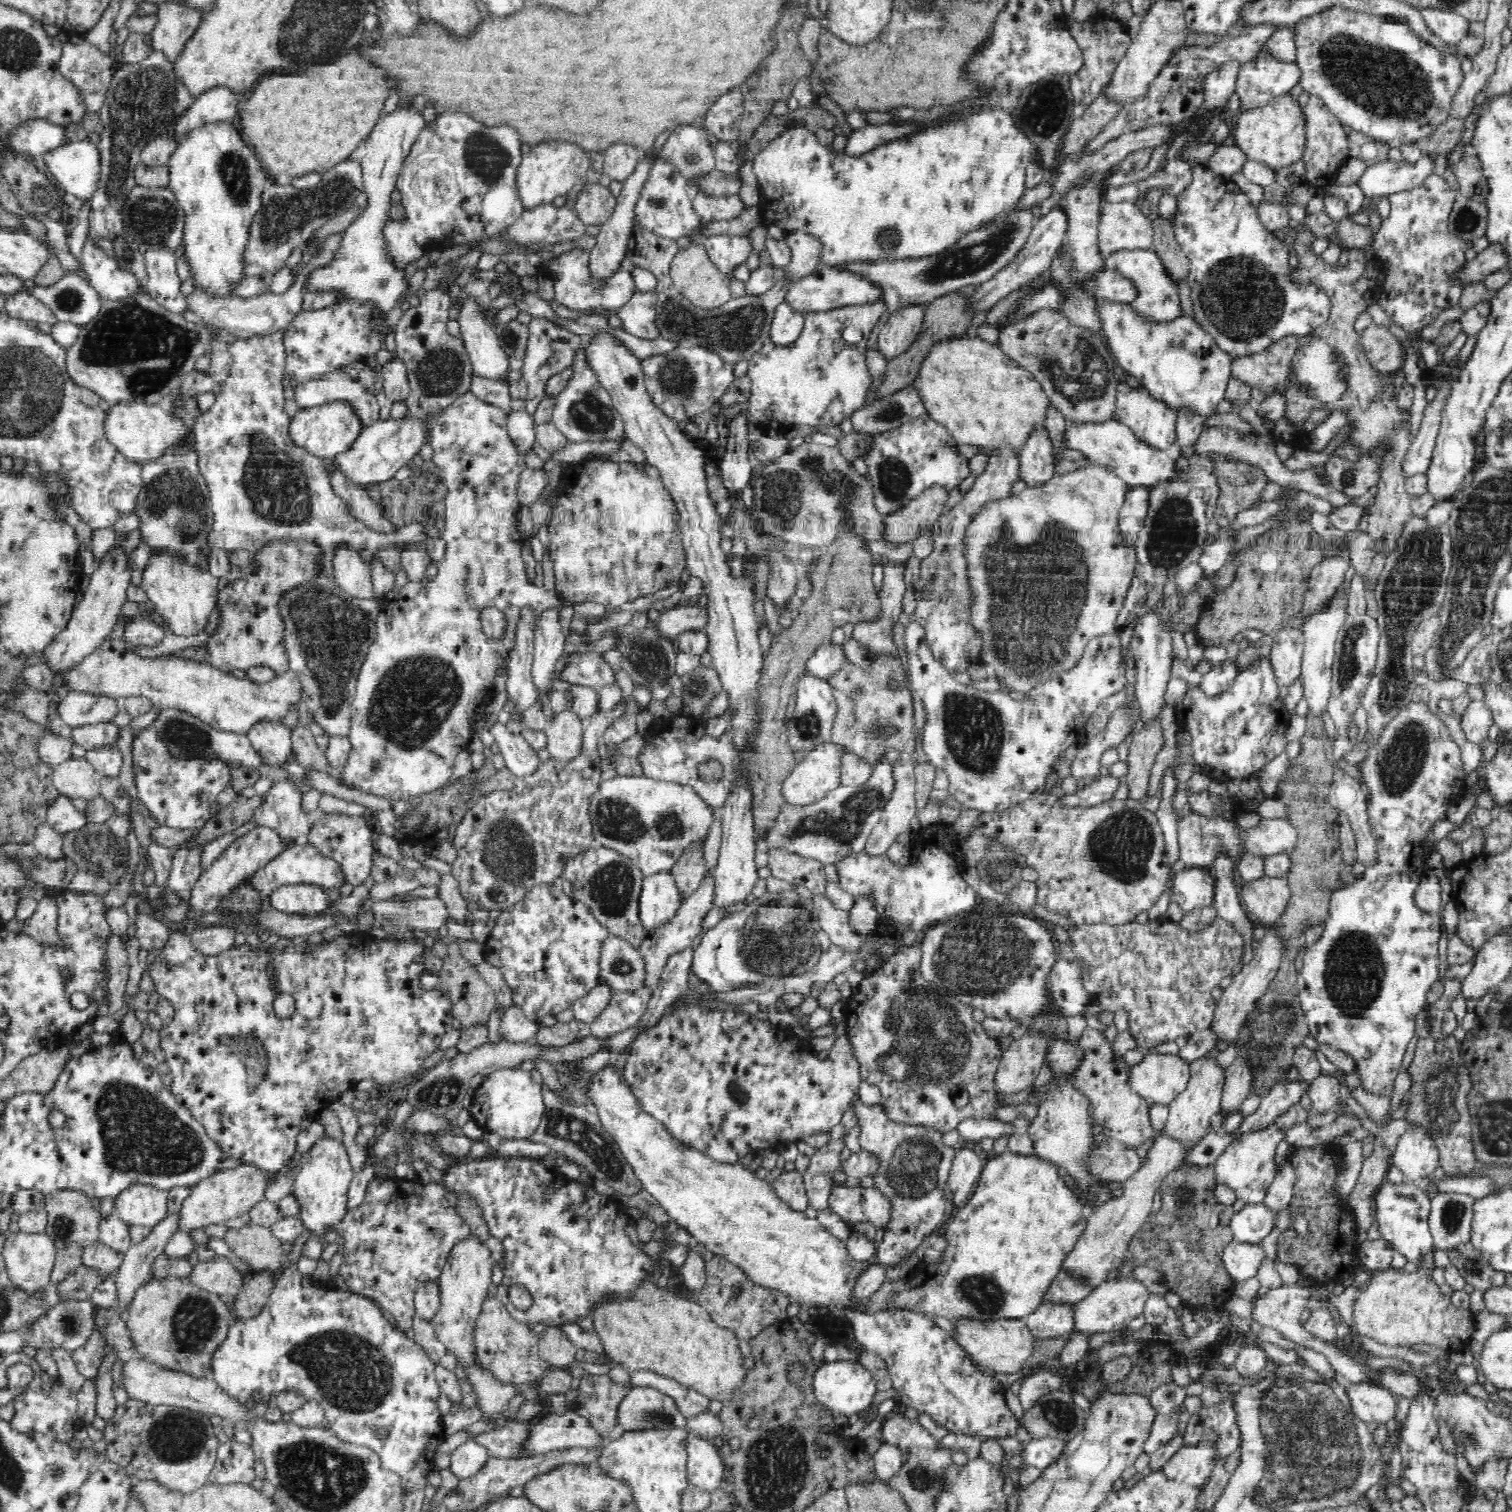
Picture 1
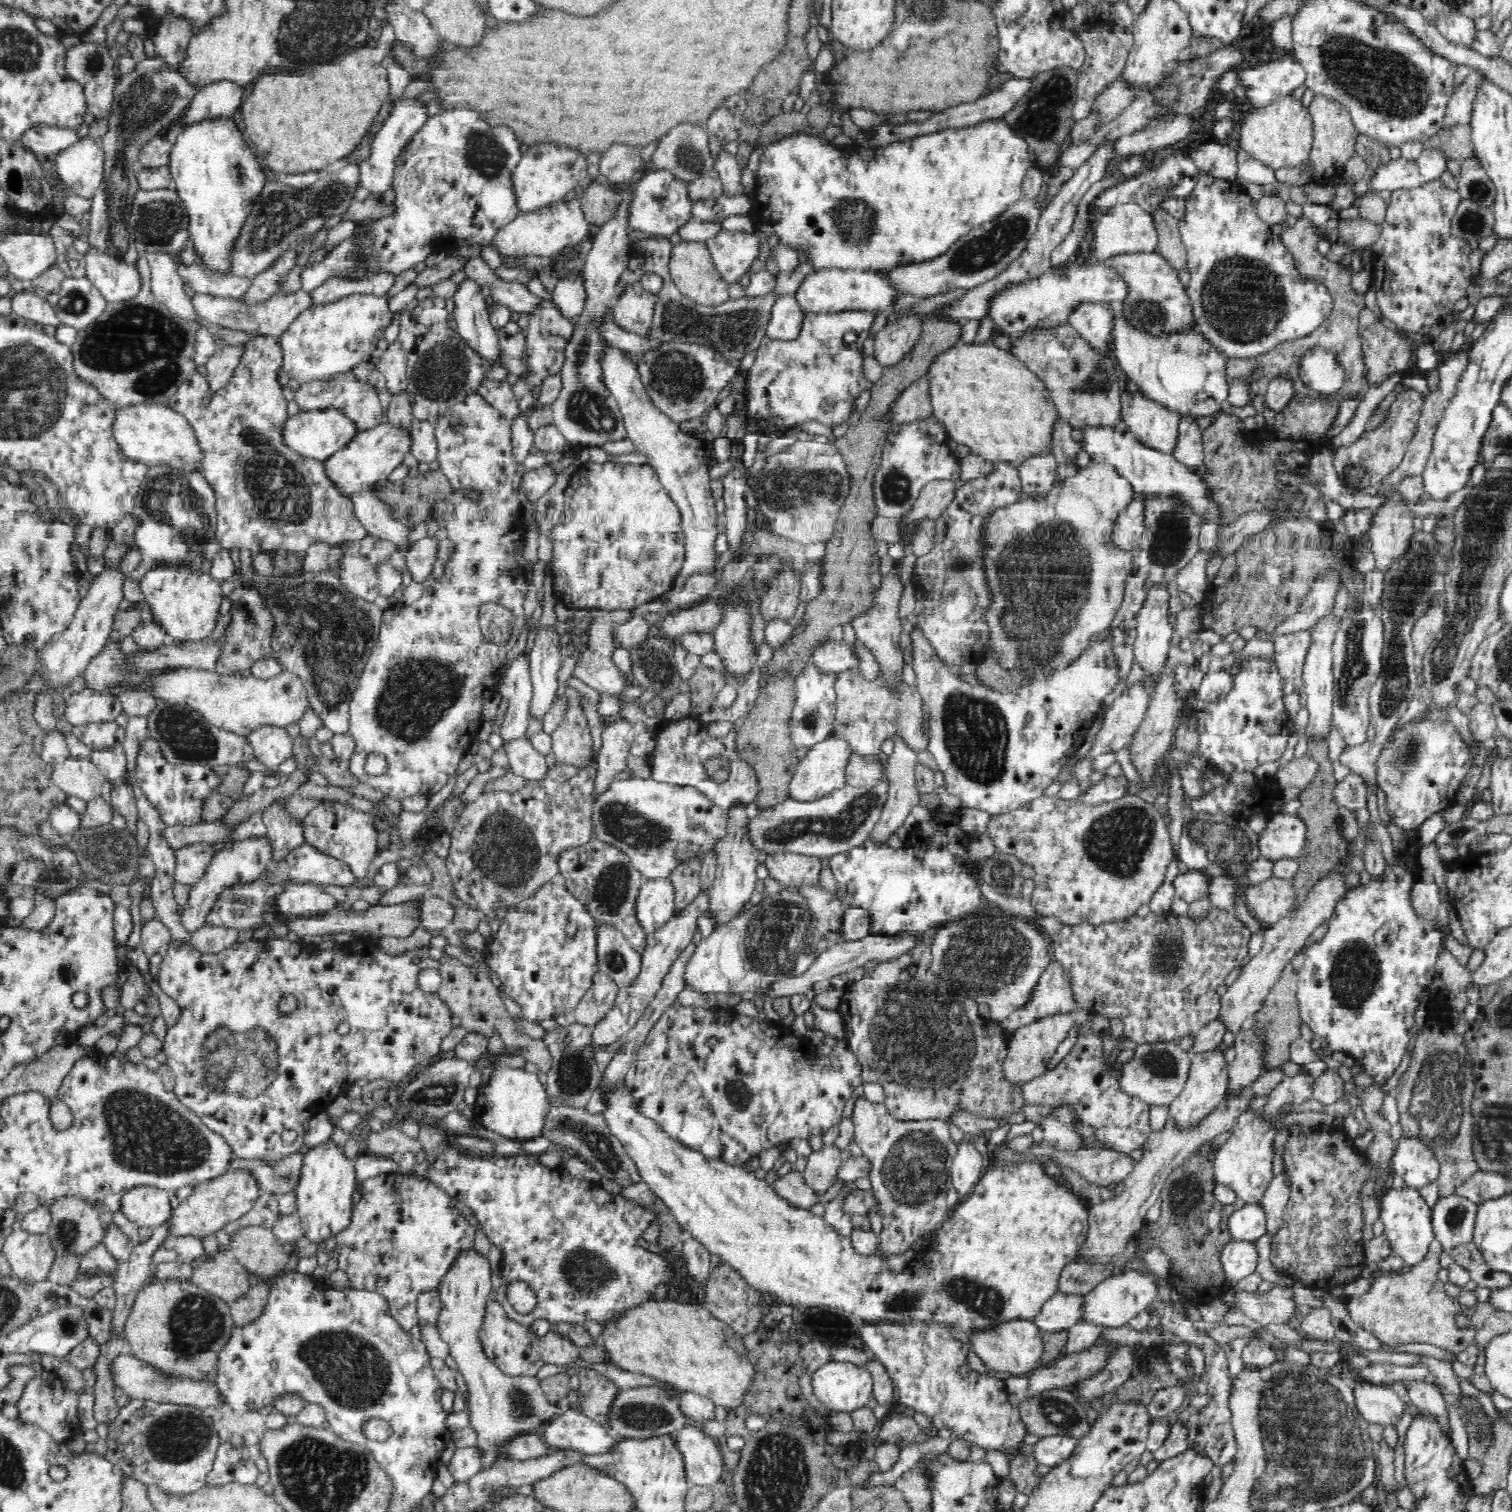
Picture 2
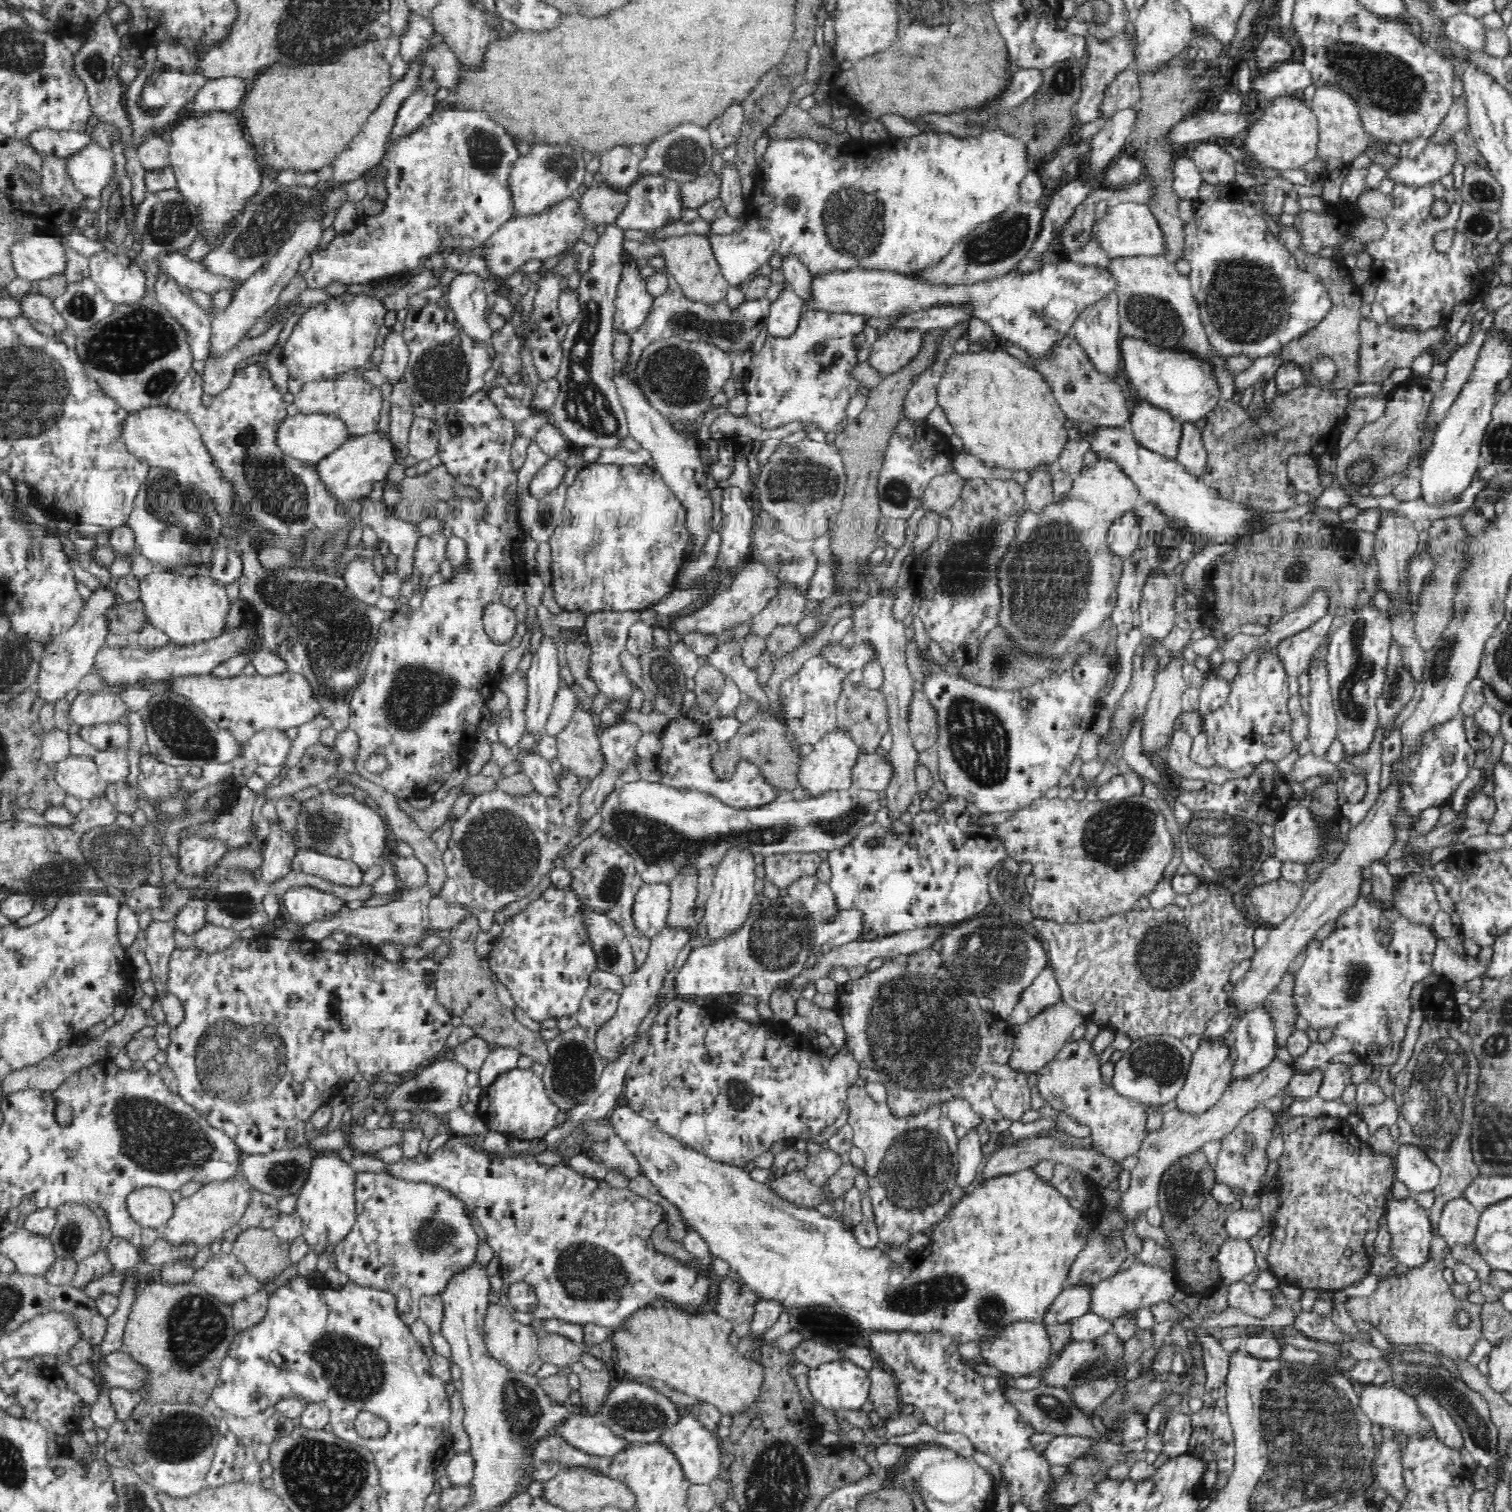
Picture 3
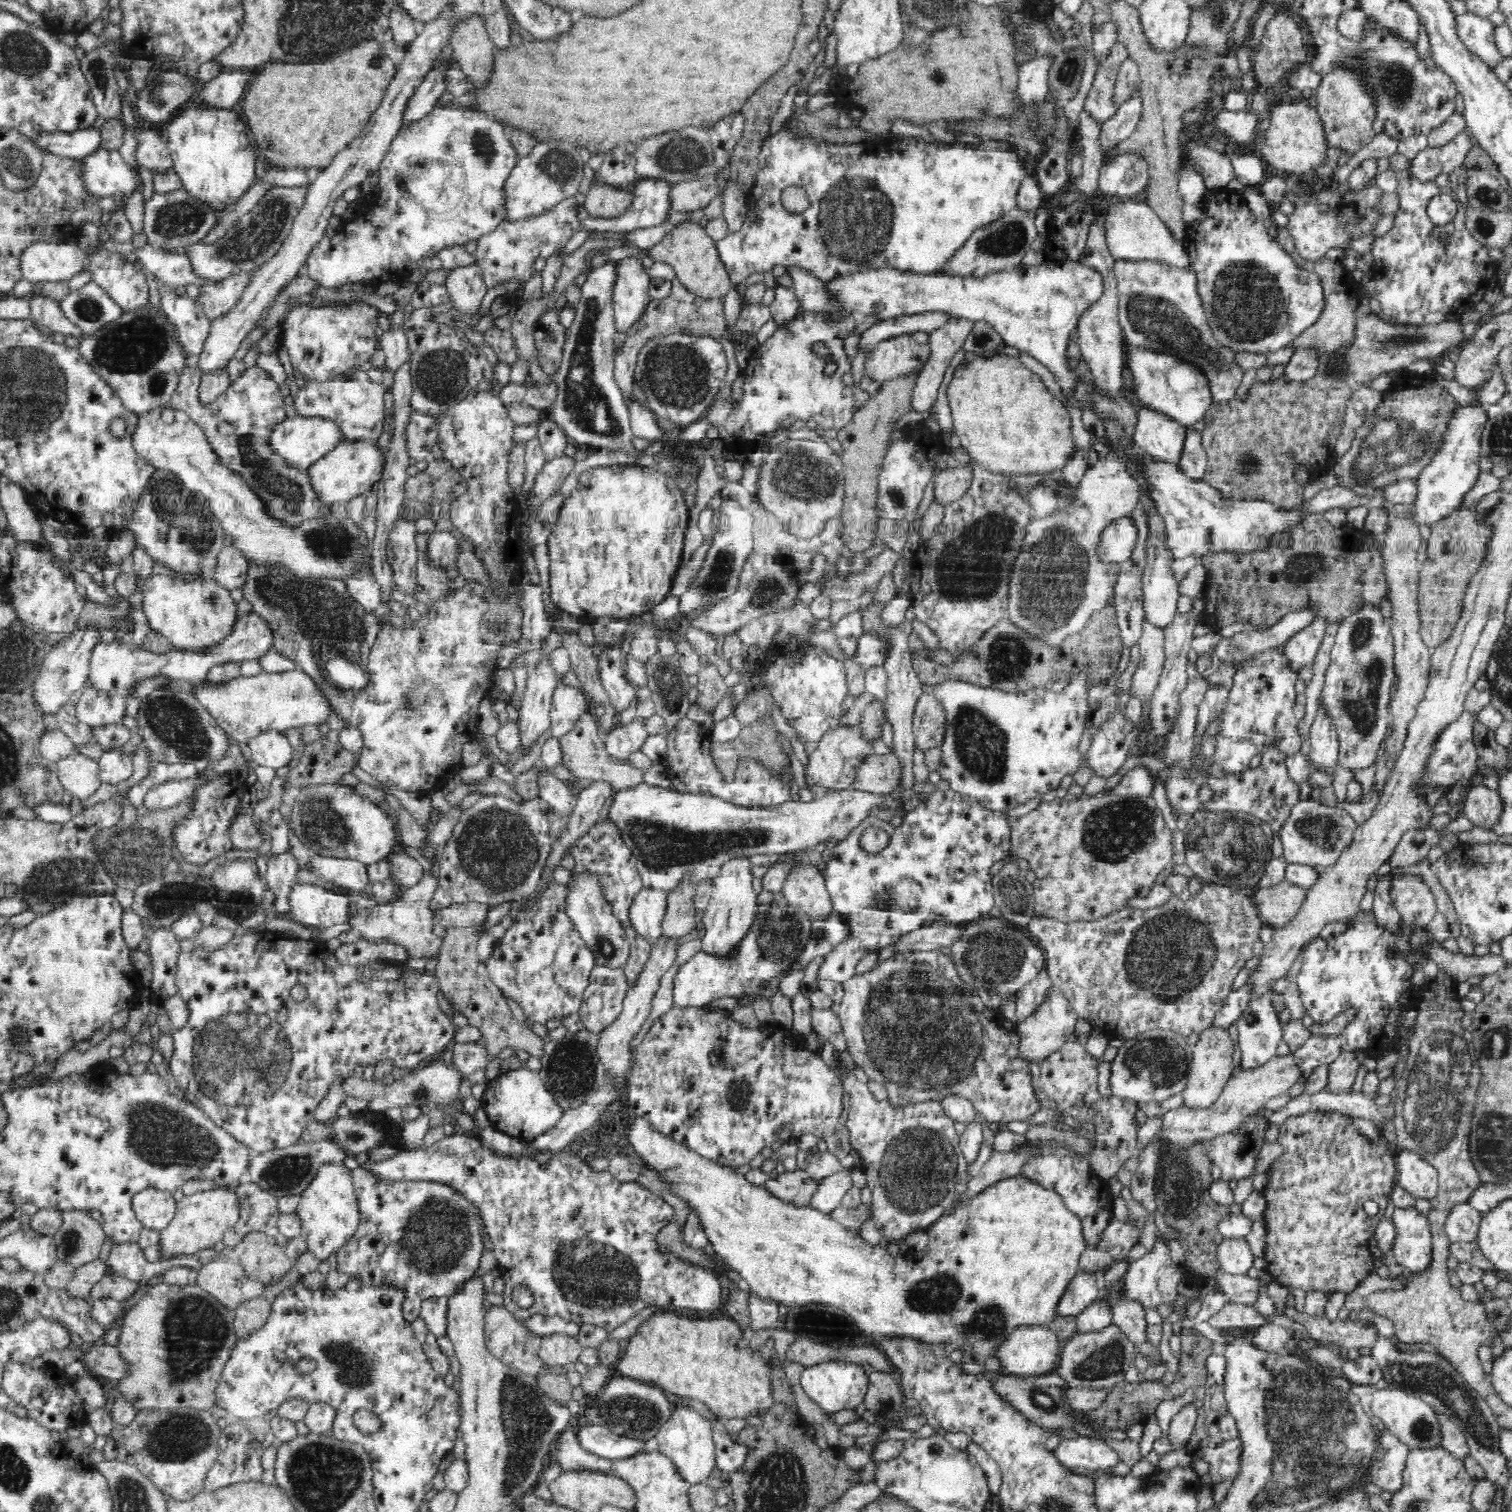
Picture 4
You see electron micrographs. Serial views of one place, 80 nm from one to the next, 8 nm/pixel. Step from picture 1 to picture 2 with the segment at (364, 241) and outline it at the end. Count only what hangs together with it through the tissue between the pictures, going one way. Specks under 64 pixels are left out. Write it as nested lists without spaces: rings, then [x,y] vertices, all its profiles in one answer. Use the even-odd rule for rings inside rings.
[[[404,98],[404,100],[396,101],[390,116],[386,118],[386,122],[380,126],[380,132],[376,134],[376,140],[370,146],[372,153],[371,158],[359,165],[360,184],[370,190],[375,200],[381,201],[380,194],[384,194],[391,188],[393,170],[396,158],[400,156],[404,145],[418,132],[419,128],[424,126],[428,118],[428,102],[418,100],[418,98]]]

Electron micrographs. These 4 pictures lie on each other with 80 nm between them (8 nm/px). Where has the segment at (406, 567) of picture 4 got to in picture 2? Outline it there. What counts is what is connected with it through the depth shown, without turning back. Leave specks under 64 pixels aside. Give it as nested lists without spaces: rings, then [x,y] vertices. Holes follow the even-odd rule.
[[[371,492],[357,493],[349,498],[354,504],[354,515],[367,530],[378,539],[390,540],[400,554],[410,548],[410,531],[394,516],[391,506]]]

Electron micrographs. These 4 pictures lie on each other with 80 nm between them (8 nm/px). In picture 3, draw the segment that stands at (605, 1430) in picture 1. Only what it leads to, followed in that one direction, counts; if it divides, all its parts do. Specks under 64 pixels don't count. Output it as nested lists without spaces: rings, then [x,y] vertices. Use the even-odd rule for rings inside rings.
[[[572,1364],[572,1371],[580,1377],[580,1395],[582,1398],[581,1405],[584,1408],[584,1413],[589,1416],[596,1416],[599,1406],[606,1400],[606,1394],[610,1392],[615,1382],[615,1377],[606,1368],[602,1370],[588,1370],[586,1366]]]

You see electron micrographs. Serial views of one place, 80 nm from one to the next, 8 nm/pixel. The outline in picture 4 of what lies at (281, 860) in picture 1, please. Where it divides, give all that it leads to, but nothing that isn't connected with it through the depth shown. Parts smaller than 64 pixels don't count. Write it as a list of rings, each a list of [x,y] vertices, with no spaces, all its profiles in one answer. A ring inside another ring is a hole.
[[[311,855],[310,869],[336,888],[371,893],[367,865],[358,860]]]

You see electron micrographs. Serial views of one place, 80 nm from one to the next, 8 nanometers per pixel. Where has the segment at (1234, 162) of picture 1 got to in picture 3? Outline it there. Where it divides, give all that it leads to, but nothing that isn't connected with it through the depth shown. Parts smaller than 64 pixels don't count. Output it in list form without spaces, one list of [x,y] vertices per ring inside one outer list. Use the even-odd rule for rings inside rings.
[[[1222,142],[1198,143],[1191,148],[1189,156],[1206,184],[1230,184],[1235,179],[1234,160],[1224,150]]]

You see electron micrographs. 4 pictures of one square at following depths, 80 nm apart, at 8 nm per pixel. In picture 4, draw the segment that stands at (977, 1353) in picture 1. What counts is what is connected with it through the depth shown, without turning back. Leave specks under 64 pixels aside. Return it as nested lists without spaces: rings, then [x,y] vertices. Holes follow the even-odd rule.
[[[1045,1326],[1019,1327],[1011,1336],[1004,1340],[1005,1344],[997,1354],[1002,1373],[1022,1377],[1037,1377],[1058,1370],[1062,1357],[1062,1344],[1056,1332]]]

